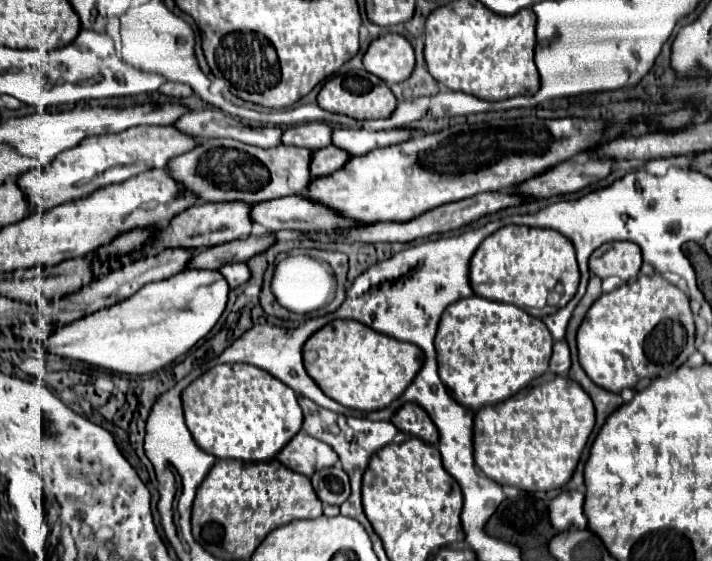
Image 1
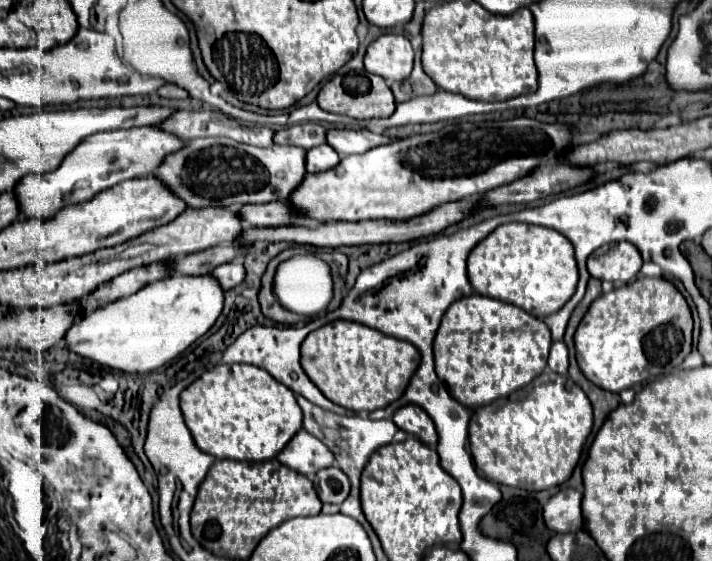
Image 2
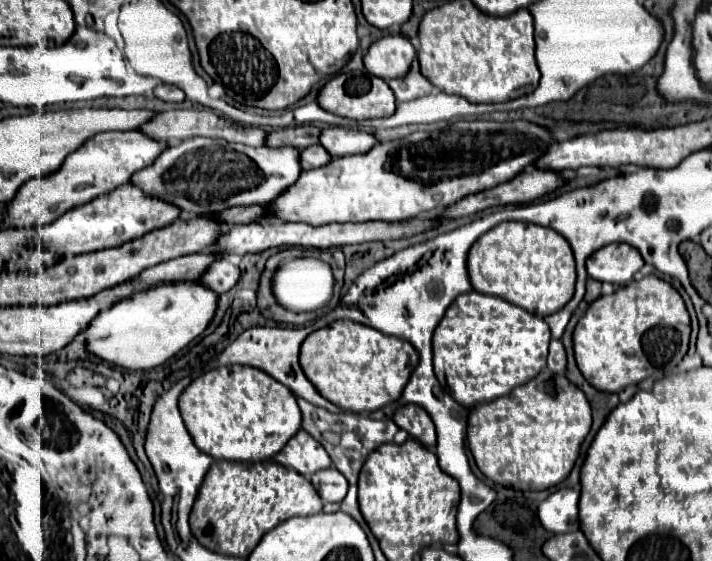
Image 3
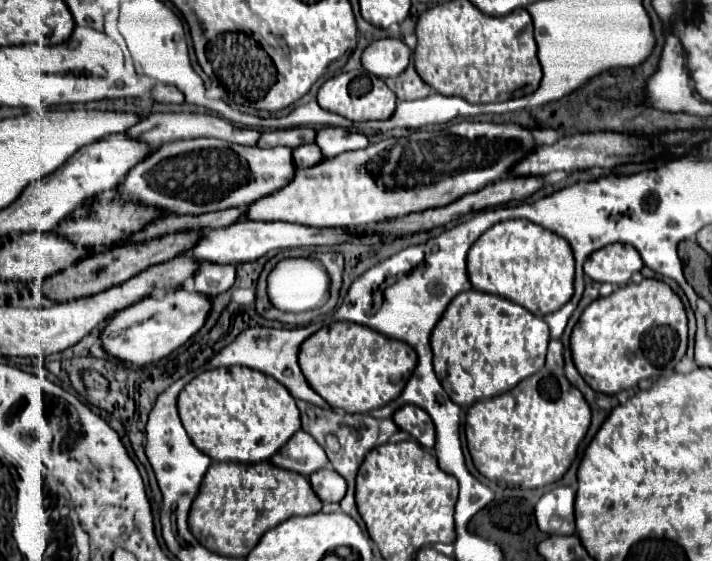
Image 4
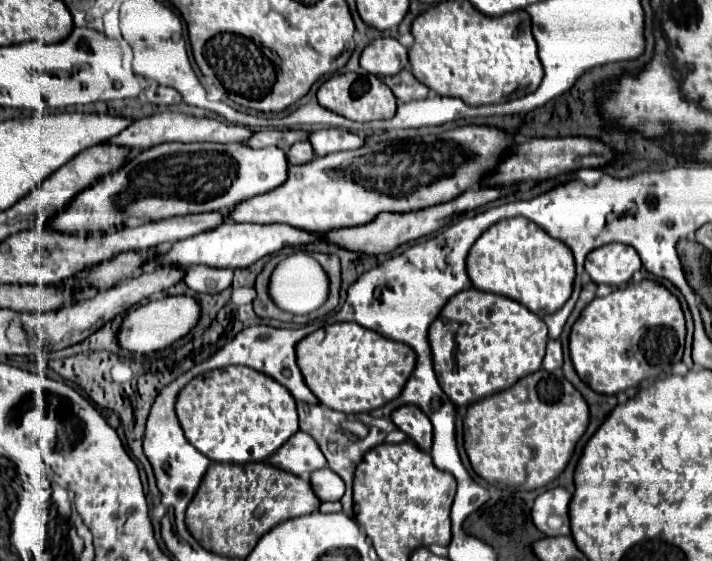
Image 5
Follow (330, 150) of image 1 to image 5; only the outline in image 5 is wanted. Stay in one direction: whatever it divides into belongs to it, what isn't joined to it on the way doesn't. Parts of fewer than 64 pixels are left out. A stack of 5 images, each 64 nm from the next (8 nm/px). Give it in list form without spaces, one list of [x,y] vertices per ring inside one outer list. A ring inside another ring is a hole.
[[[298,142],[288,150],[288,162],[290,164],[308,164],[314,160],[312,144],[310,142]]]

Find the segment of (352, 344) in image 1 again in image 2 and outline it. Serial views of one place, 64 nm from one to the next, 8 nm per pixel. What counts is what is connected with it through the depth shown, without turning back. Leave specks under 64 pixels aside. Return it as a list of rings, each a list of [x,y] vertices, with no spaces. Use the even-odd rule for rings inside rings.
[[[334,320],[302,342],[302,368],[320,392],[354,412],[372,412],[398,400],[420,366],[420,352],[410,342],[386,336],[358,322]]]

